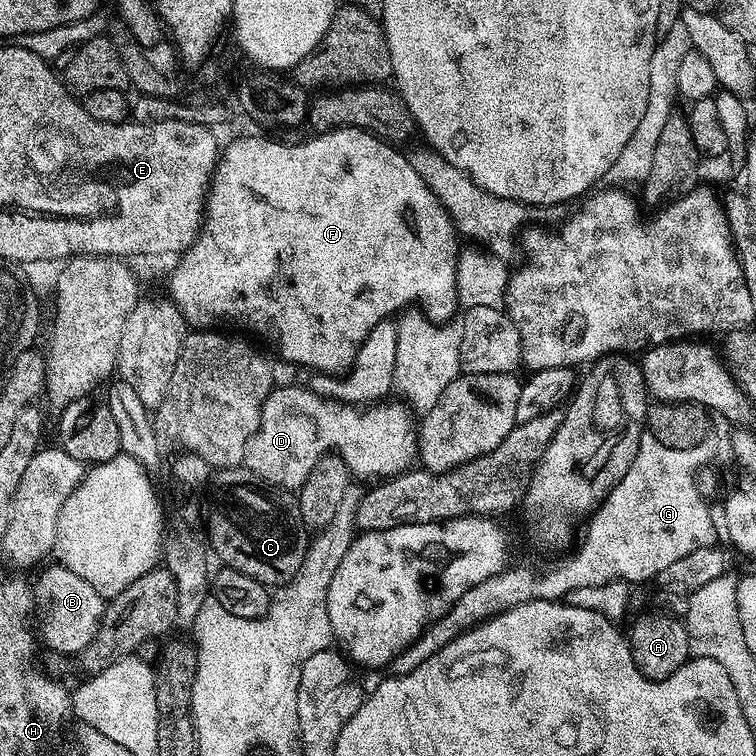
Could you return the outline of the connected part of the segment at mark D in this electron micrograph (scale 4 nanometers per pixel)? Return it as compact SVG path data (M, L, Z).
M284 384L281 388L280 385L273 387L262 406L258 430L254 430L250 442L246 442L243 467L249 468L255 479L271 484L273 488L298 490L306 482L306 478L310 478L310 470L314 470L316 463L329 454L342 457L344 465L355 479L357 476L360 480L376 482L381 478L400 476L409 471L418 460L417 417L407 403L396 398L387 402L372 402L359 408L354 404L344 404L341 400L319 396L308 386L299 388L296 384Z

